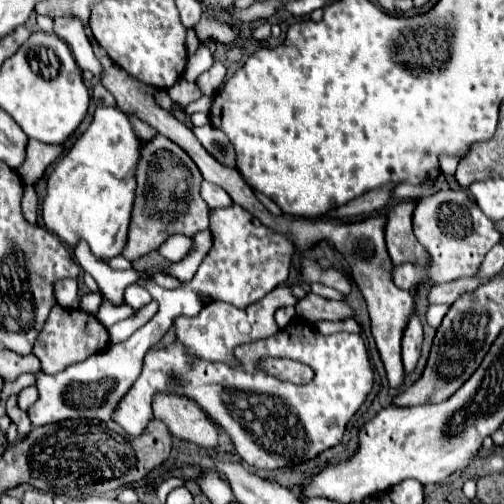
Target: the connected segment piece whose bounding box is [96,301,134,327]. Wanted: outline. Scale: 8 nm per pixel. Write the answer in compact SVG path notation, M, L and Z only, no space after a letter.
M102 301L102 307L100 307L100 311L96 313L96 319L98 319L104 327L110 327L112 323L116 323L116 321L120 321L120 319L132 317L132 313L134 313L134 309L128 307L128 305L116 307L116 305L110 305L108 301Z

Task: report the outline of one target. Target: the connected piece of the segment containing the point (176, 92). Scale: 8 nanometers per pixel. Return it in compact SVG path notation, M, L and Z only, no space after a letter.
M180 79L174 87L168 89L168 95L172 97L172 101L174 101L178 107L186 107L188 103L200 99L200 97L202 97L202 91L198 89L196 83L188 83L188 81Z

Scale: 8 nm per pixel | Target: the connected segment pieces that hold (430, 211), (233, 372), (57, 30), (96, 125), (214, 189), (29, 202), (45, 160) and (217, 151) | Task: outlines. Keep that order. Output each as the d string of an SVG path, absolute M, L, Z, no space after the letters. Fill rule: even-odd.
M442 189L432 197L418 199L414 211L414 235L420 245L428 251L430 264L423 267L419 264L406 263L393 267L393 281L401 289L411 291L422 283L448 283L460 277L476 277L480 263L486 253L502 241L502 233L496 229L496 223L480 211L480 207L470 201L466 191Z
M298 317L268 339L236 347L234 359L234 365L192 359L177 340L163 349L151 348L144 357L140 377L124 399L120 399L112 419L128 435L136 437L142 435L154 419L152 399L156 393L168 391L188 397L230 437L244 463L272 471L300 465L340 445L348 421L362 407L374 385L368 351L360 335L320 335L312 323ZM266 357L288 358L307 364L314 371L314 379L306 385L280 381L260 369L260 359Z
M58 17L54 19L54 35L60 37L64 43L70 45L76 63L84 69L84 71L92 71L94 77L100 77L102 73L102 65L96 59L96 55L92 53L90 41L82 29L82 23L74 17Z
M98 107L88 129L78 137L72 149L56 161L54 171L46 179L46 197L42 203L42 219L46 227L58 235L68 247L84 239L98 259L110 259L122 253L128 237L130 213L136 197L136 167L140 161L140 139L132 129L126 113L118 107Z
M202 181L202 185L200 185L200 197L208 203L208 207L210 207L210 209L232 205L230 195L228 195L224 189L220 189L218 185L208 183L208 181Z
M24 187L24 197L22 197L22 215L28 223L36 225L38 221L38 195L34 187Z
M28 141L26 161L18 169L18 175L28 185L36 183L44 175L46 167L60 157L60 153L62 153L62 145L44 145L40 141Z
M204 125L204 127L194 127L194 135L218 163L236 169L236 153L224 131L212 125Z

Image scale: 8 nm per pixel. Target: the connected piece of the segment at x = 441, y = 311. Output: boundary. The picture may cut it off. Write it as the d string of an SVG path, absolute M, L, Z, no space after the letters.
M430 305L428 311L426 311L426 321L432 329L438 329L440 323L442 323L442 317L446 315L448 307L446 305Z

